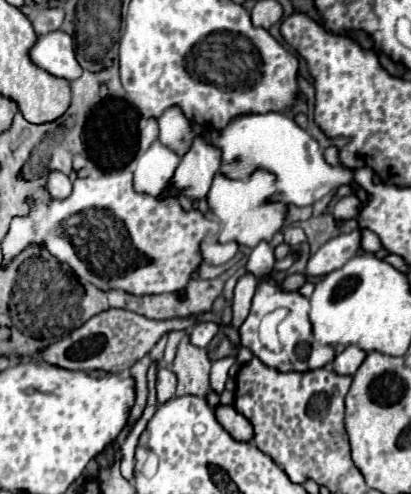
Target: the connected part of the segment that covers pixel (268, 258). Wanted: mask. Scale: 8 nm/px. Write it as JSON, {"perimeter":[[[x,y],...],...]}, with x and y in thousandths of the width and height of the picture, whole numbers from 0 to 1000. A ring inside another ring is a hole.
{"perimeter":[[[676,470],[657,490],[633,490],[613,514],[603,518],[603,530],[599,530],[599,547],[608,555],[618,555],[623,563],[647,563],[662,543],[667,543],[667,502],[686,490],[686,474]]]}

